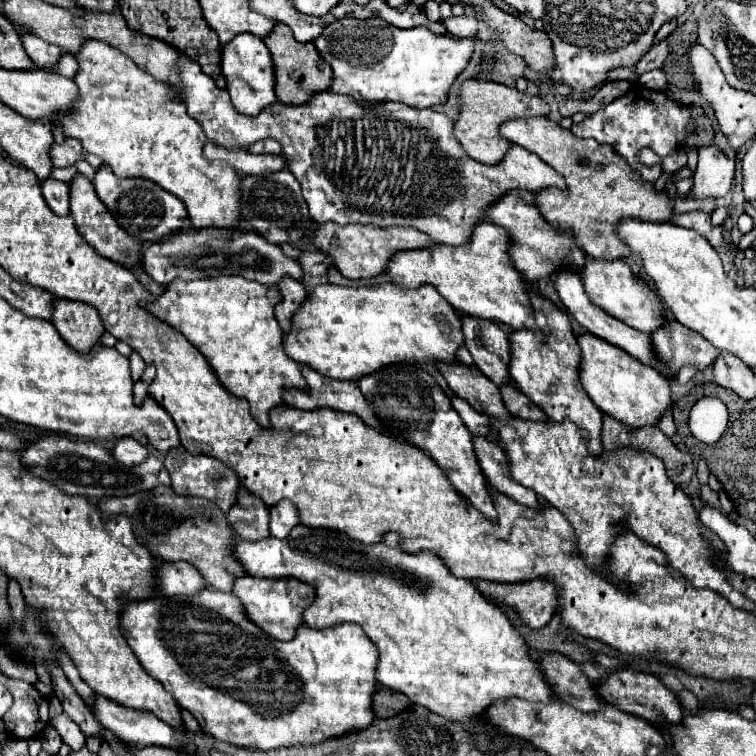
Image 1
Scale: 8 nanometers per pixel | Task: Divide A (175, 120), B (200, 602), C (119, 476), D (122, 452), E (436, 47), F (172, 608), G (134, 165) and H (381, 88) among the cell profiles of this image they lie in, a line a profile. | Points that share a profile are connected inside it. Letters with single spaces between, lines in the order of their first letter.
A G
B F
C
D
E H

